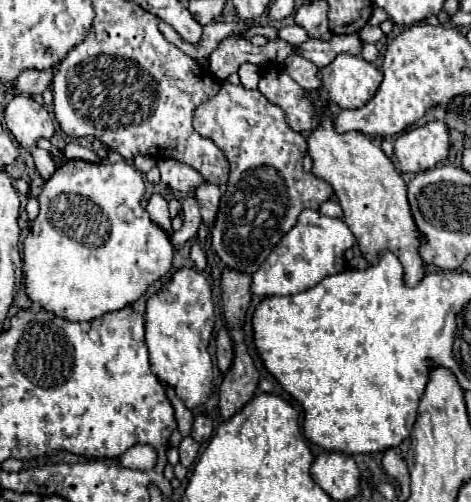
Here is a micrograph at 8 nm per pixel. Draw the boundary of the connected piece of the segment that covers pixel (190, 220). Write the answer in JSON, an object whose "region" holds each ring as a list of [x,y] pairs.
{"region":[[[186,197],[182,201],[182,213],[184,213],[184,225],[180,231],[176,231],[171,236],[171,243],[177,250],[181,249],[184,243],[188,243],[196,235],[200,223],[202,223],[200,207],[198,207],[198,201],[194,197]]]}

